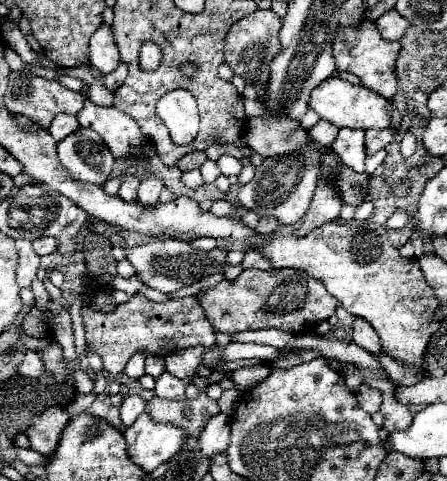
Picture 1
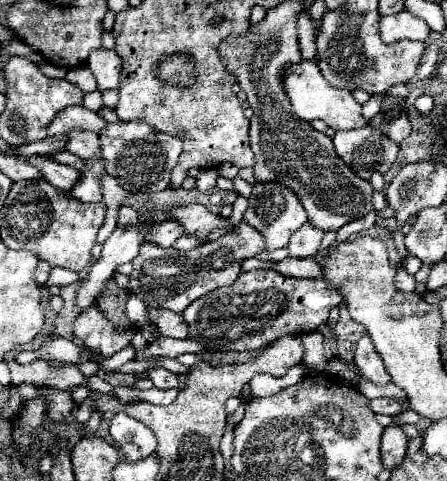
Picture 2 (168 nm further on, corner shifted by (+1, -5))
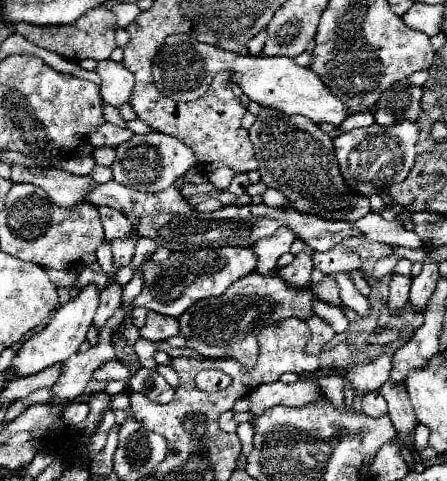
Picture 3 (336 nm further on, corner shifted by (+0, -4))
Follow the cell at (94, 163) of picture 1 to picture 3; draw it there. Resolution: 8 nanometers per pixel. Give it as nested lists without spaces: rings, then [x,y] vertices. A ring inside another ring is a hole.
[[[103,205],[103,207],[99,207],[99,213],[101,213],[101,221],[103,221],[103,227],[105,227],[107,239],[119,239],[119,237],[127,239],[127,235],[131,235],[129,233],[131,223],[119,211]]]

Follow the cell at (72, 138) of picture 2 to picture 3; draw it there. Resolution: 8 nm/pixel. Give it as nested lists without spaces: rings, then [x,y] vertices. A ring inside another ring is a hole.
[[[99,149],[99,153],[93,151],[93,157],[95,157],[97,165],[111,167],[115,163],[115,149]]]

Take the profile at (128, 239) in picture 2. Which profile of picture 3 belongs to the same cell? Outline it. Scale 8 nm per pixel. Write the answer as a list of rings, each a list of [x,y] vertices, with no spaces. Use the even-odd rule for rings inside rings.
[[[89,285],[87,289],[83,289],[67,305],[61,305],[57,309],[57,313],[53,315],[53,319],[49,321],[49,325],[41,333],[37,333],[35,337],[27,339],[17,349],[17,355],[15,355],[13,365],[9,369],[9,371],[13,371],[13,377],[11,379],[35,375],[41,369],[45,369],[49,365],[55,365],[55,363],[63,363],[67,357],[71,357],[73,353],[77,353],[79,345],[85,341],[87,329],[91,327],[91,321],[93,321],[93,315],[97,311],[97,307],[99,307],[99,291],[93,285]]]

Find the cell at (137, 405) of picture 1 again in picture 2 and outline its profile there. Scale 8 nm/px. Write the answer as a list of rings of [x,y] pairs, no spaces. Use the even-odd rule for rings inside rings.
[[[118,412],[110,420],[110,434],[126,458],[144,458],[156,450],[154,434],[142,422],[124,412]]]

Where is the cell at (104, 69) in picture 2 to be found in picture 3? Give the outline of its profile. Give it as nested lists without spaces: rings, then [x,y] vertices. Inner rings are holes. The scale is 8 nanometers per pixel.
[[[99,61],[95,73],[101,77],[101,97],[107,105],[113,107],[123,107],[129,103],[129,97],[133,93],[133,73],[129,69],[125,69],[123,65],[115,63],[115,61]]]

